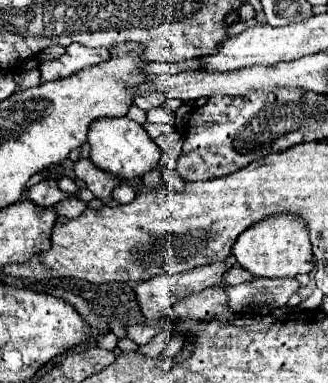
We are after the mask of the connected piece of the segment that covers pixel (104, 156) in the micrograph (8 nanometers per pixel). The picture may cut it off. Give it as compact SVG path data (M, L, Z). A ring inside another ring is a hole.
M100 118L92 122L88 130L88 144L90 144L90 160L110 172L116 174L124 180L140 178L144 172L152 170L158 166L160 160L160 148L154 144L154 140L146 134L146 130L136 124L130 118Z

